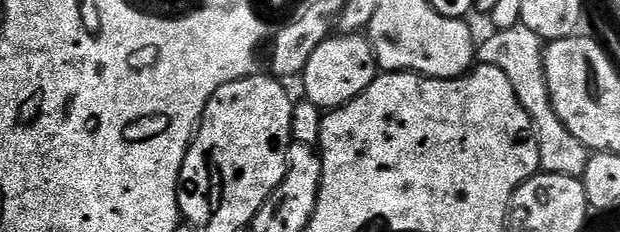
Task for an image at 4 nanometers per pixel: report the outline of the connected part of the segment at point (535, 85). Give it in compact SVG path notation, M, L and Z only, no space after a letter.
M518 23L509 29L495 29L490 31L488 37L478 44L478 60L480 64L492 64L506 78L510 78L510 86L514 86L514 94L518 94L518 102L530 114L530 118L536 127L536 133L540 141L538 150L540 151L541 169L550 174L562 174L563 176L583 177L590 150L558 118L554 106L550 102L550 90L546 86L546 66L544 65L544 49L546 41L530 26Z

